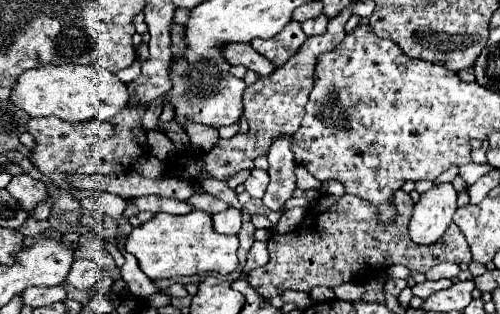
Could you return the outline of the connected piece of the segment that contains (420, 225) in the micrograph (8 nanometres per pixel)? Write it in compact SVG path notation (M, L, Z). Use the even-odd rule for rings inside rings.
M450 182L434 184L428 192L420 194L410 220L410 238L418 244L432 244L442 238L456 212L456 190Z

